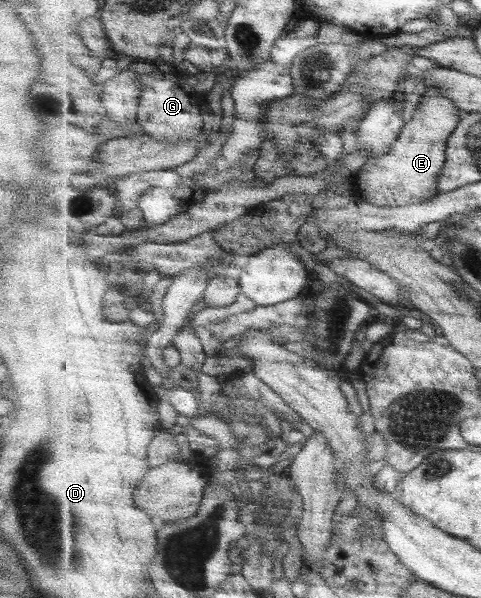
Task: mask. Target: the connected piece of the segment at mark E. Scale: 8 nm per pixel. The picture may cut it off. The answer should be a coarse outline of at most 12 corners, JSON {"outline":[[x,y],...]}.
{"outline":[[430,87],[388,152],[357,174],[359,199],[419,205],[441,194],[462,109]]}

